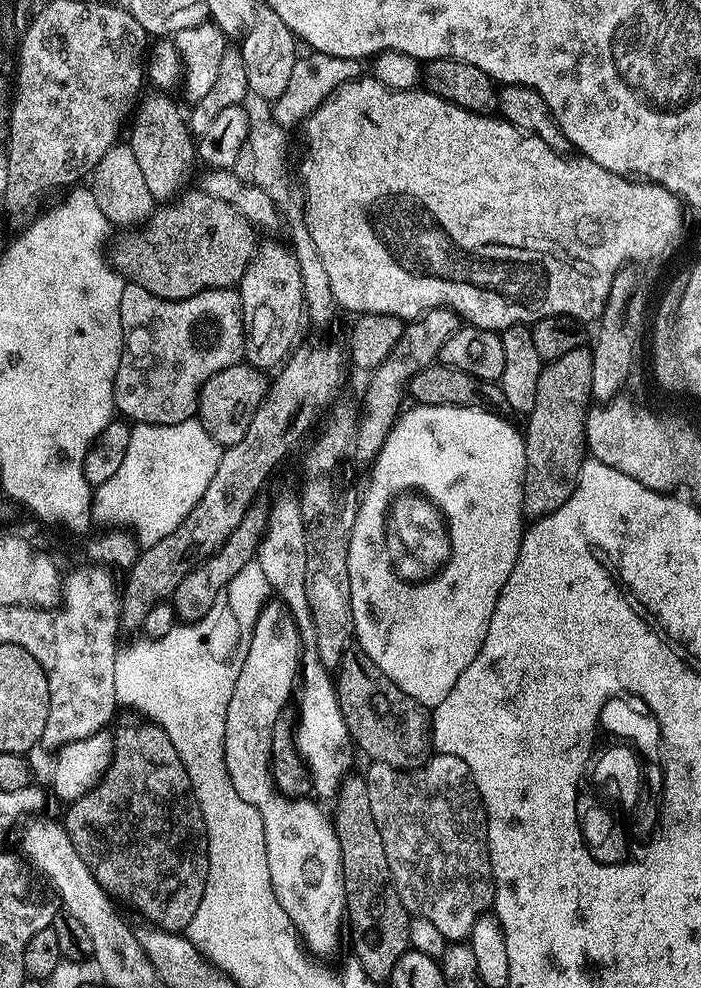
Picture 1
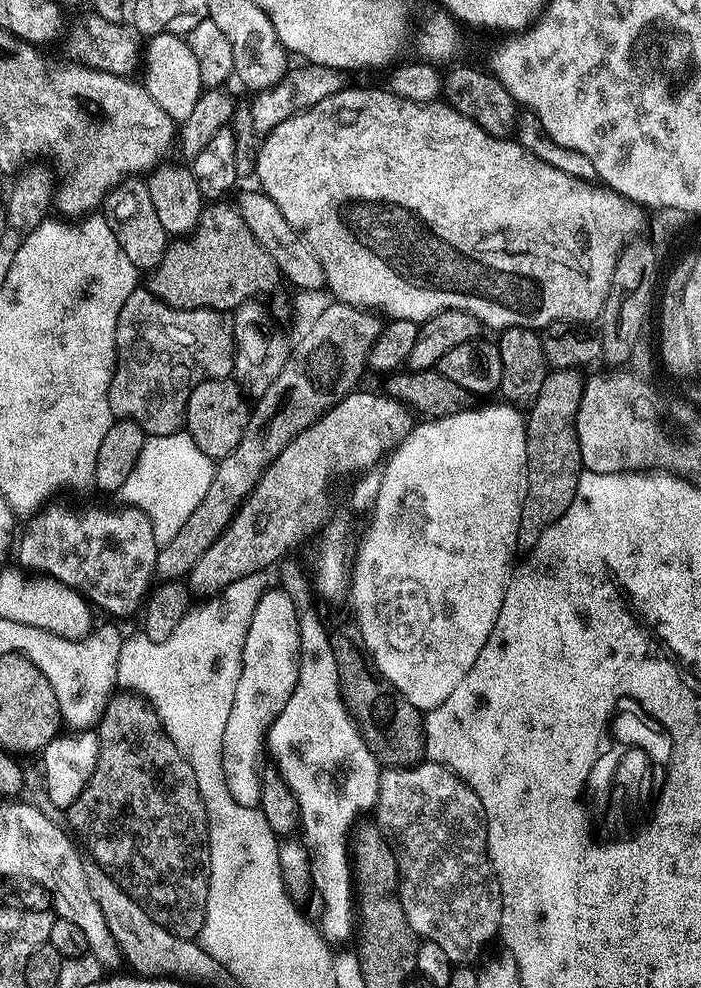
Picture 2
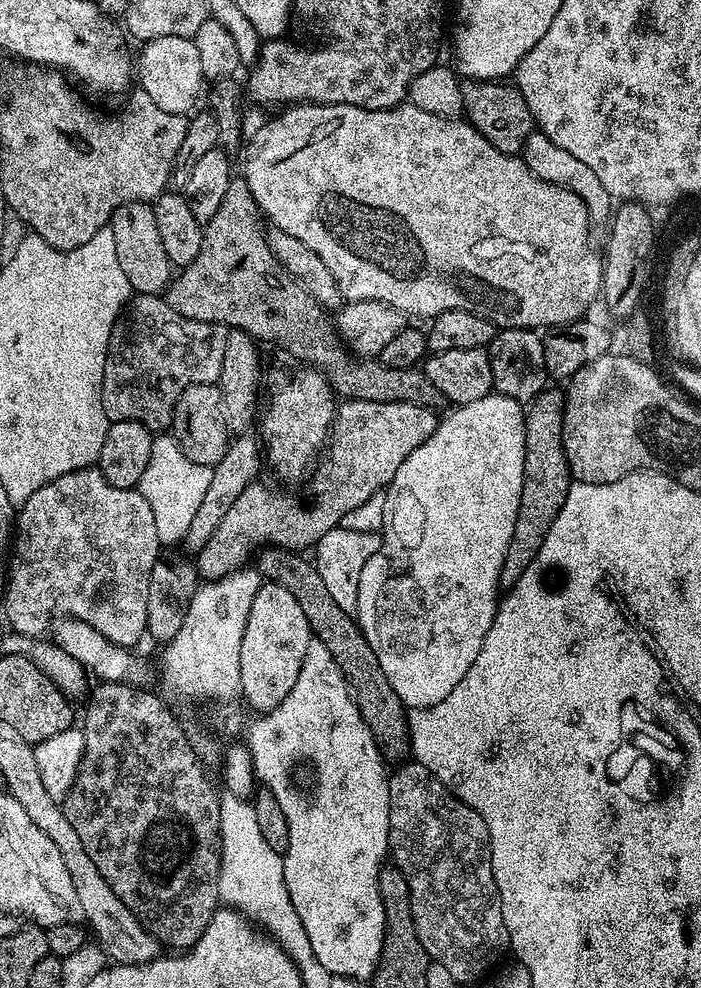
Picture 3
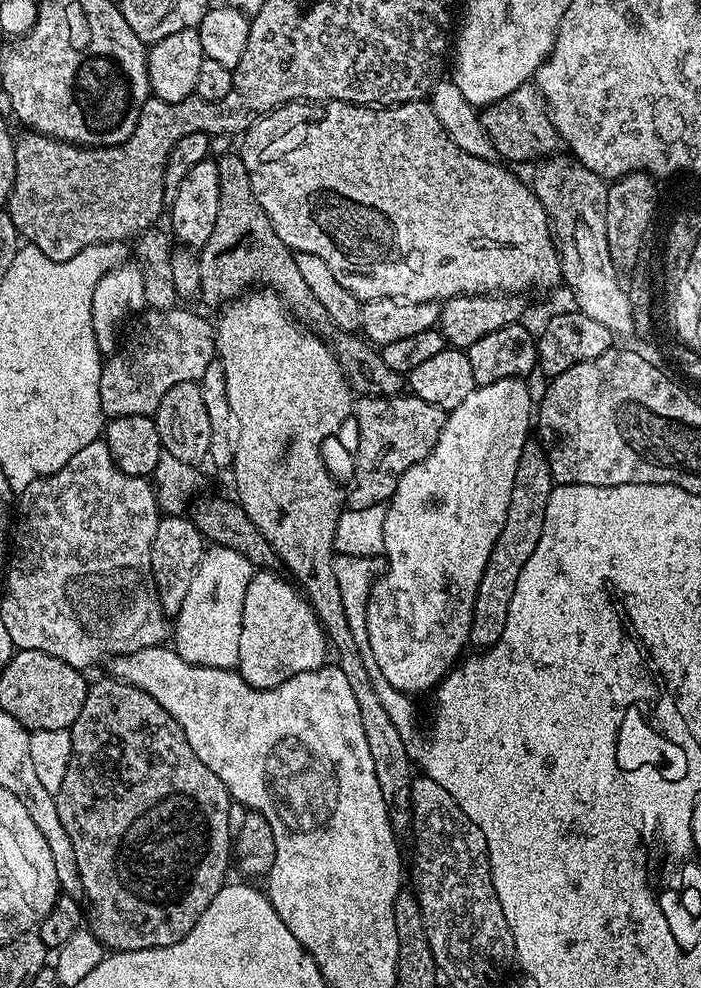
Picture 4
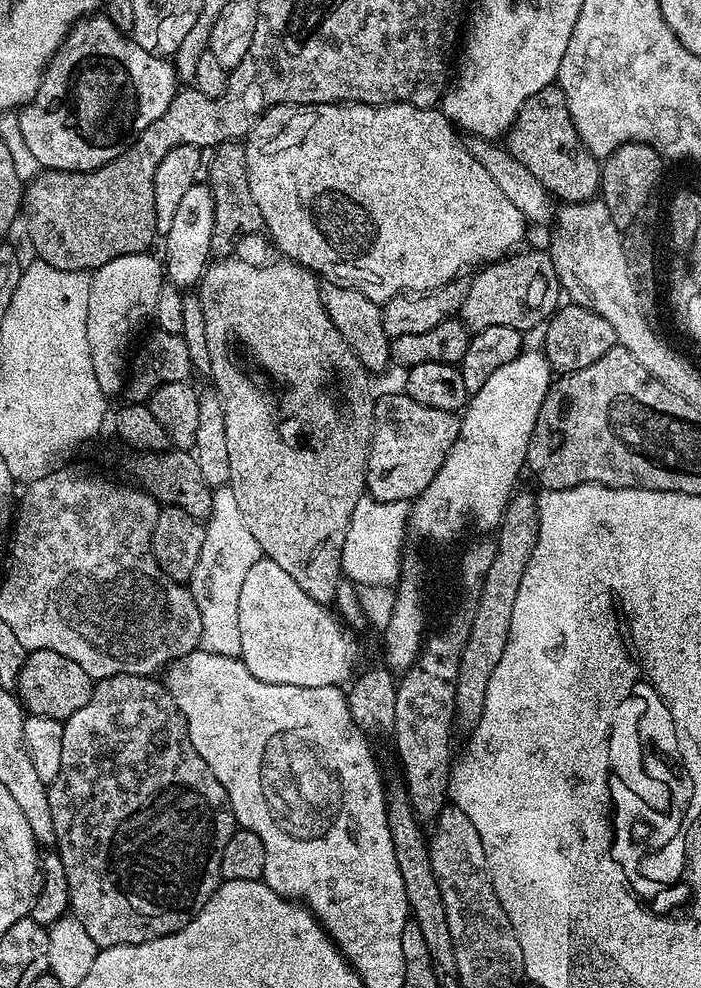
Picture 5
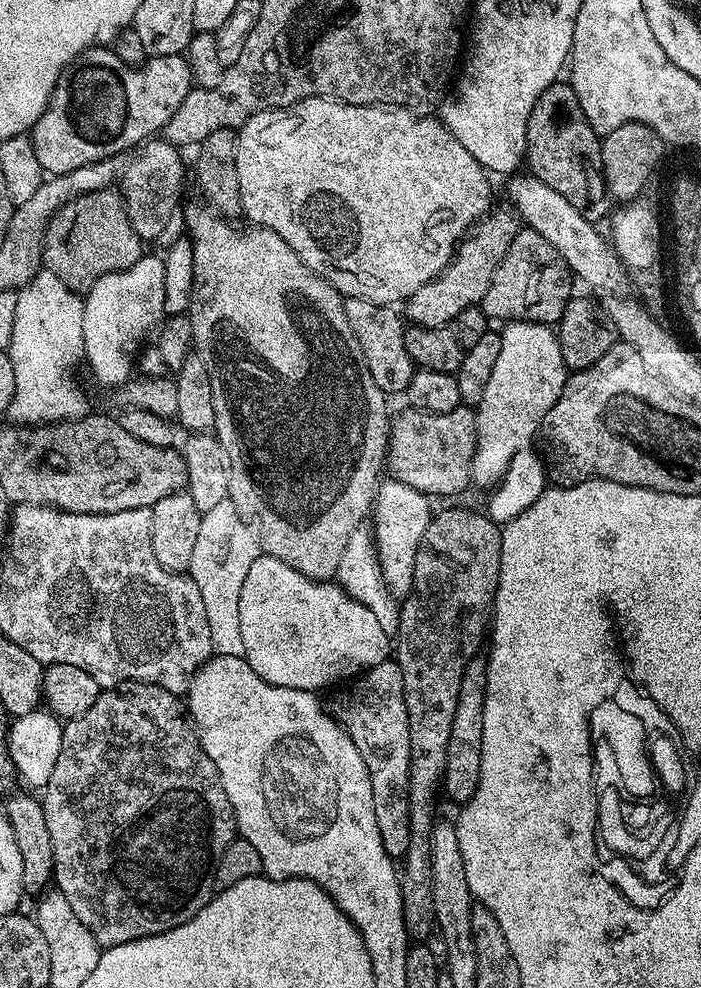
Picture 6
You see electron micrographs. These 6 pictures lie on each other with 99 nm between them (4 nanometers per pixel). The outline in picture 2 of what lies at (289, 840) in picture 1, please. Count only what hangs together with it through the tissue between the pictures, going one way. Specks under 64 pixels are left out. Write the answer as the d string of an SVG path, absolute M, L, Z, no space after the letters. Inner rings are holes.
M269 587L262 598L258 598L254 618L250 618L250 630L242 650L242 674L238 678L238 690L234 690L230 718L226 718L226 731L222 733L222 770L226 774L226 786L230 786L234 802L247 808L259 805L260 759L266 756L266 741L272 724L278 714L282 714L286 702L290 702L290 694L294 694L299 661L298 610L283 587Z

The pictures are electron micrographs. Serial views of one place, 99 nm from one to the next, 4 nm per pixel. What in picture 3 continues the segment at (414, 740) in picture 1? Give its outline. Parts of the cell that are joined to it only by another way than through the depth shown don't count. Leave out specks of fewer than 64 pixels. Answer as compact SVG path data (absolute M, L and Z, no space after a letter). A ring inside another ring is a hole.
M265 546L259 549L254 564L260 569L265 581L286 586L286 590L290 590L290 594L298 598L298 606L302 606L302 614L306 614L313 637L320 639L326 650L334 654L334 662L338 662L338 670L342 670L348 689L352 691L352 700L358 706L381 756L388 762L403 761L411 751L408 712L404 703L398 698L398 694L394 694L390 678L382 674L382 666L378 666L378 654L370 650L370 642L366 642L359 623L334 602L334 597L326 590L315 563L311 559L303 560L300 556L303 555L291 548Z

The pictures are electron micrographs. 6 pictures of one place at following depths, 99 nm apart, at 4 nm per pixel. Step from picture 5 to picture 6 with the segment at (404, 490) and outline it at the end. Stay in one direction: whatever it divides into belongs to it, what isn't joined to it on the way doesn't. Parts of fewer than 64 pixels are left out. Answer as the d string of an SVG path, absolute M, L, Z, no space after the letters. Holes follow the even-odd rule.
M411 406L405 409L390 424L386 468L392 471L389 472L391 479L424 492L429 498L452 496L469 487L476 449L475 411L468 406L455 408L446 414L422 412Z

